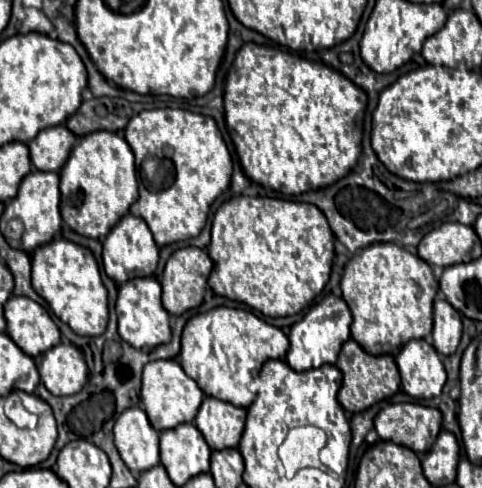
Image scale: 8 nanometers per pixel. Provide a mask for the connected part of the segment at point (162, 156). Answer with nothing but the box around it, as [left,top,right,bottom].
[124,108,232,246]

